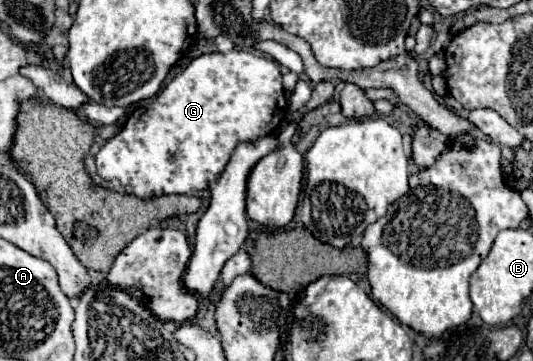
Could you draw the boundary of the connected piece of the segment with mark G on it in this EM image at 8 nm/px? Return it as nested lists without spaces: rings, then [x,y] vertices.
[[[220,50],[216,54],[202,54],[194,58],[188,68],[172,78],[152,102],[136,108],[118,136],[110,138],[96,154],[96,168],[102,180],[118,182],[126,194],[138,198],[154,198],[164,194],[190,194],[206,190],[216,182],[238,142],[254,140],[272,134],[288,108],[280,68],[276,62],[266,60],[248,50]]]

